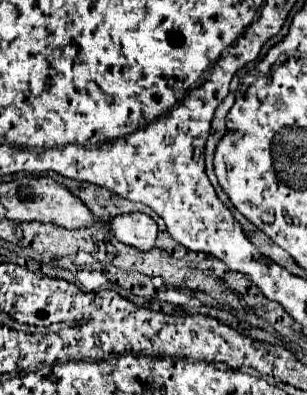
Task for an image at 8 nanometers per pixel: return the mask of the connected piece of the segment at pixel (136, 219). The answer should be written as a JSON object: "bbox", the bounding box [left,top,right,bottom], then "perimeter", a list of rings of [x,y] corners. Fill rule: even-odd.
{"bbox":[107,213,157,251],"perimeter":[[[129,213],[129,215],[119,215],[107,223],[107,227],[113,231],[113,235],[139,249],[139,251],[149,251],[155,245],[157,239],[157,223],[145,215],[145,213]]]}

